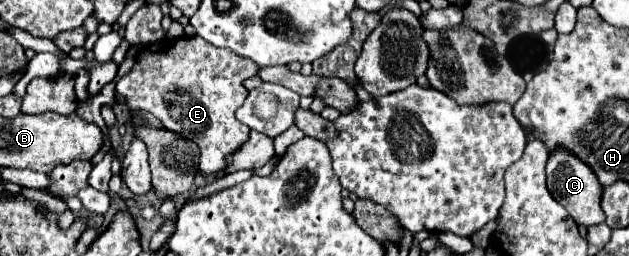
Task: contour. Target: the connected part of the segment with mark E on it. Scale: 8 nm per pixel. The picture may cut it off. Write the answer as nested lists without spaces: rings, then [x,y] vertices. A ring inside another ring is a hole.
[[[180,37],[180,39],[162,39],[154,45],[142,47],[134,55],[132,69],[118,79],[116,91],[122,93],[128,99],[130,109],[142,109],[152,113],[156,119],[162,121],[162,125],[186,139],[192,139],[200,147],[200,171],[202,173],[222,173],[226,167],[226,155],[234,153],[242,143],[248,139],[248,127],[242,125],[234,113],[244,103],[248,91],[244,89],[242,81],[248,77],[254,77],[258,71],[258,65],[246,57],[238,57],[236,53],[230,53],[230,49],[218,49],[210,45],[208,41],[202,41],[202,37]]]

